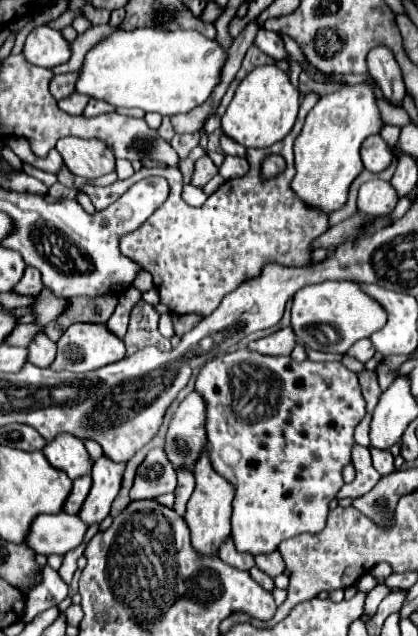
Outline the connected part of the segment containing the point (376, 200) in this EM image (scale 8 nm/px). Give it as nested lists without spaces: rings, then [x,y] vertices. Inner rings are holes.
[[[375,178],[361,186],[357,206],[359,206],[359,210],[365,210],[367,214],[385,216],[385,214],[393,212],[397,202],[399,202],[399,196],[397,196],[395,188],[389,182]]]

